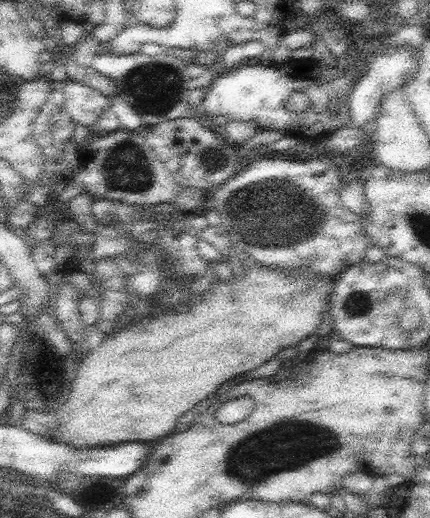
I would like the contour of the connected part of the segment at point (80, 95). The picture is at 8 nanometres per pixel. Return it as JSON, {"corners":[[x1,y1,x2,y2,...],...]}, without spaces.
{"corners":[[68,77,61,81,64,83,66,110,72,122,89,128,94,126,98,116,110,106,110,97,89,87,88,82,79,82]]}

